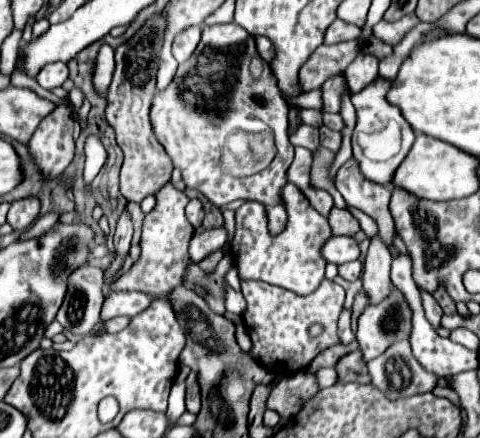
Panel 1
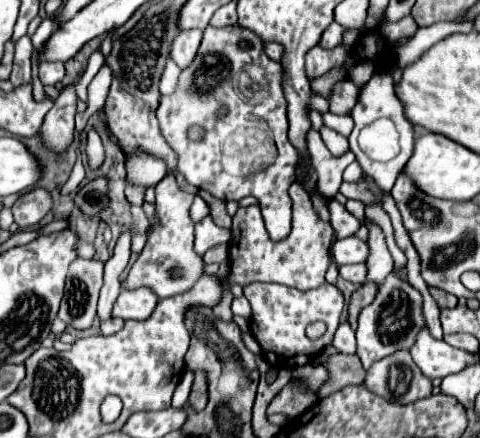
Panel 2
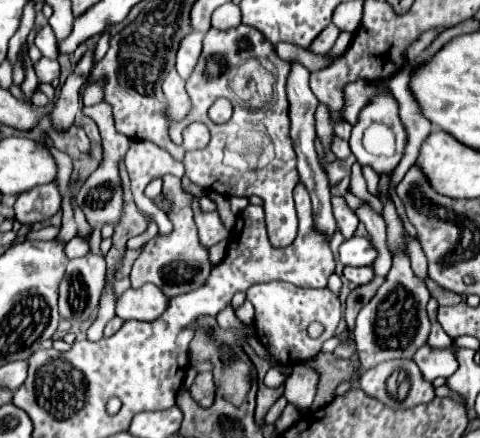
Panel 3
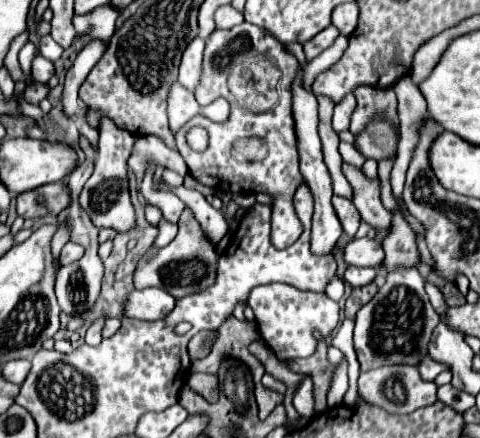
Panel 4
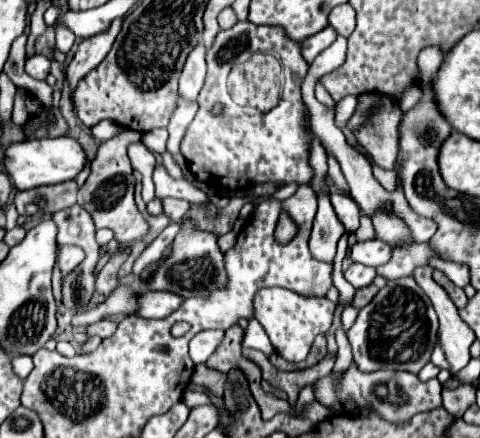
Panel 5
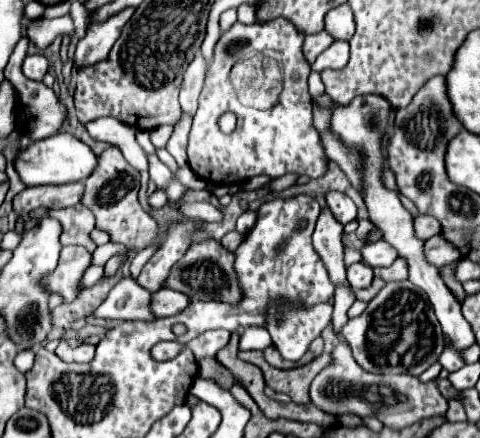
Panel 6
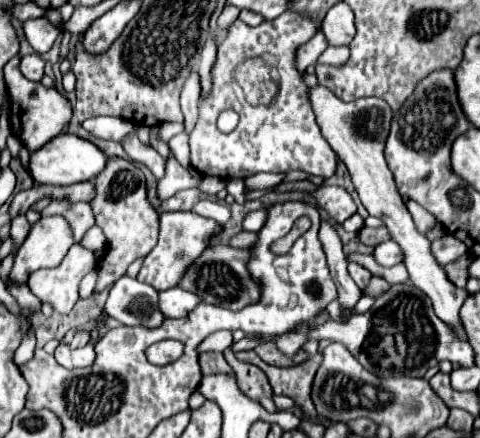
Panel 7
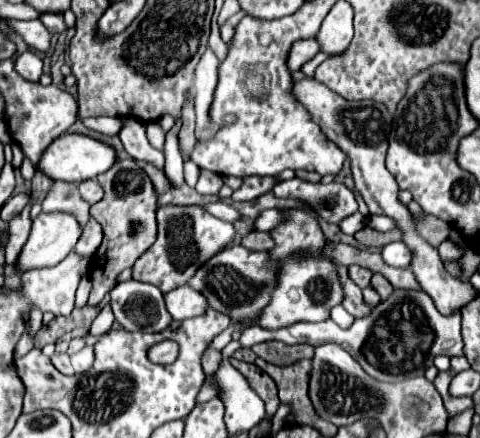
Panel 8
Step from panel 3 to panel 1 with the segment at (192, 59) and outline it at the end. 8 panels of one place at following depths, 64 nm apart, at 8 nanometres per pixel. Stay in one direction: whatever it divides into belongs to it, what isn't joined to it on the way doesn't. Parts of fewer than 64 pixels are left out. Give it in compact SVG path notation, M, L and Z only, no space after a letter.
M190 26L190 28L182 30L174 38L174 42L172 42L172 54L174 54L174 58L178 62L184 62L184 60L188 60L192 56L192 52L196 50L196 46L200 42L200 32L202 32L200 26Z

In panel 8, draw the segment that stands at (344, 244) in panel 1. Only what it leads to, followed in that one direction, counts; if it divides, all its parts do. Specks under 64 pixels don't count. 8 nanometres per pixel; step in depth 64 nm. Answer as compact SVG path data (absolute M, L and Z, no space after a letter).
M390 242L382 248L382 260L388 264L388 266L398 266L398 268L408 268L410 266L410 250L406 248L406 244L402 242Z

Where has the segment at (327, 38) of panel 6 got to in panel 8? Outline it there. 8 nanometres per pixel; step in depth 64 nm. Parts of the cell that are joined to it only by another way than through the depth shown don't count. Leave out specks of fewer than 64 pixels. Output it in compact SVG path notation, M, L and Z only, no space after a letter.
M308 38L308 40L300 40L292 46L290 56L288 56L288 68L292 72L300 70L308 60L312 60L316 54L320 52L320 44L316 38Z

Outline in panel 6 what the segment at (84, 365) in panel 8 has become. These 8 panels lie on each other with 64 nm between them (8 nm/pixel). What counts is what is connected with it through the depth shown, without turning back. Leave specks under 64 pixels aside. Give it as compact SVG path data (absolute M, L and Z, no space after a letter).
M80 344L78 348L74 348L74 360L76 362L88 362L94 356L94 344Z

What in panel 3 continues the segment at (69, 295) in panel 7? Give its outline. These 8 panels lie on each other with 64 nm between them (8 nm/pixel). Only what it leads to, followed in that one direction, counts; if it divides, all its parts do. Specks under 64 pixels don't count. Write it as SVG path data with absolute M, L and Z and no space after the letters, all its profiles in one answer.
M72 238L68 244L66 244L66 254L68 258L80 258L80 256L86 256L90 252L90 246L88 242L84 242L82 238Z

